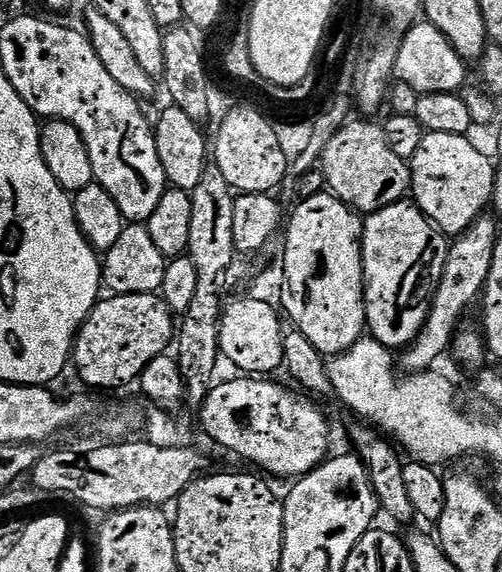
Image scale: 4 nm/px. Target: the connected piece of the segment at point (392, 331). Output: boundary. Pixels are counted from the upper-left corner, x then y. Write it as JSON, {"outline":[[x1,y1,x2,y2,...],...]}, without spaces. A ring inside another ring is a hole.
{"outline":[[400,201,380,211,370,212,363,219,363,290,367,305,366,330,370,338,388,349,406,349,411,346,425,325,431,302,437,287,441,285,448,250,448,236,414,202]]}

